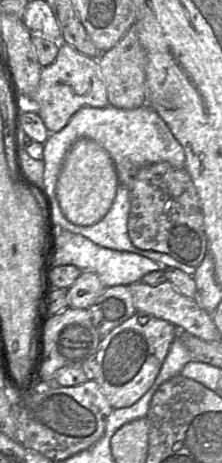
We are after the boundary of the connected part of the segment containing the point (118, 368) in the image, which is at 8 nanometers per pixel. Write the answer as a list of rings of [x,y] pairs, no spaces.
[[[135,312],[101,339],[95,354],[97,376],[94,380],[113,409],[133,405],[148,391],[160,371],[171,343],[178,336],[178,331],[165,320]]]

